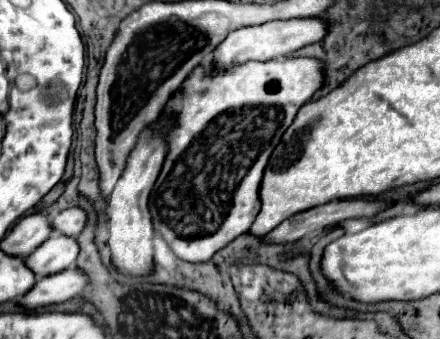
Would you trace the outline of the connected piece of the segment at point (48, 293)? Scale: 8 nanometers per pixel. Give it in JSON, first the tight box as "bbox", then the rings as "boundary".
{"bbox":[20,266,90,310],"boundary":[[[70,266],[62,272],[40,278],[36,282],[36,288],[32,288],[32,292],[20,298],[20,304],[26,310],[38,310],[50,304],[70,300],[82,294],[88,286],[90,286],[90,276],[78,266]]]}

